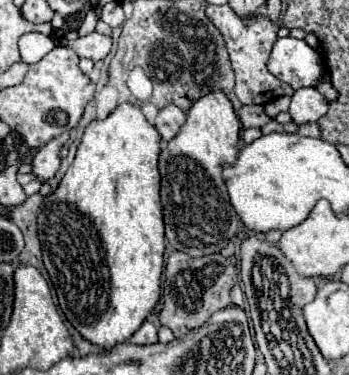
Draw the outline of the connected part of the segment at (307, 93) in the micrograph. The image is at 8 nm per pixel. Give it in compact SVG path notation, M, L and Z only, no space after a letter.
M299 88L291 96L291 110L289 114L293 116L295 124L307 124L307 122L317 122L321 116L327 114L329 102L317 88Z

